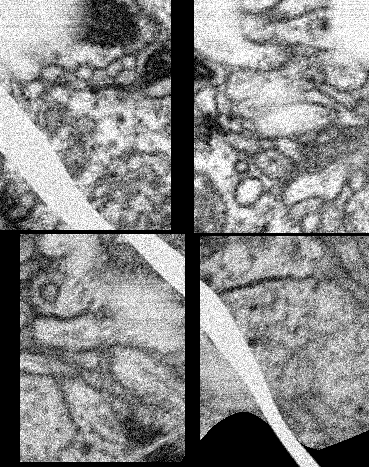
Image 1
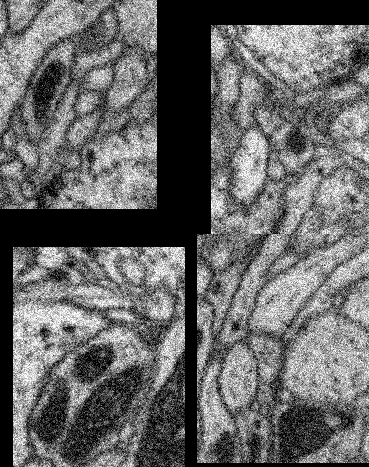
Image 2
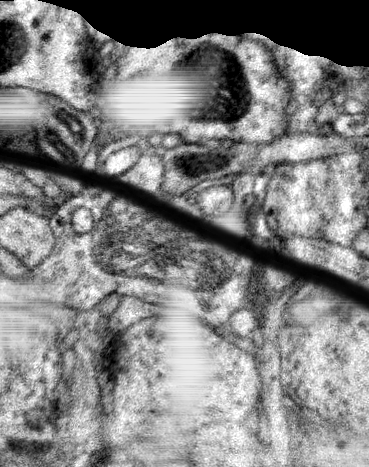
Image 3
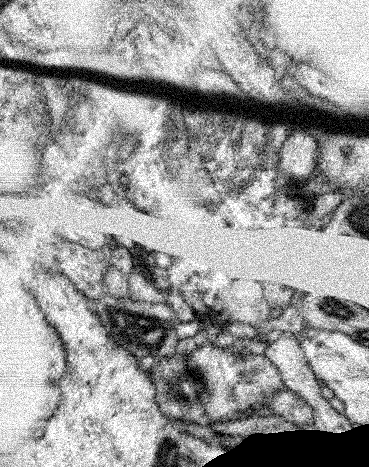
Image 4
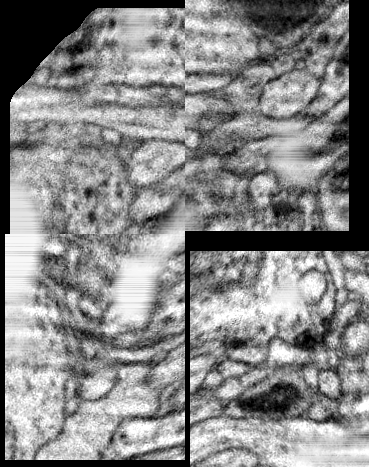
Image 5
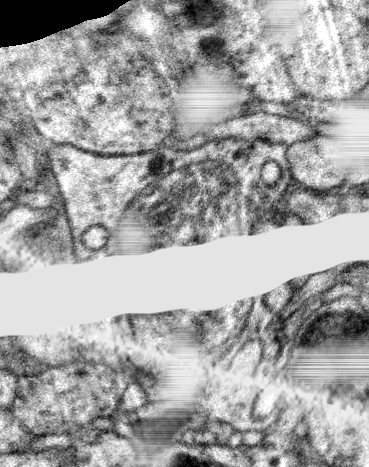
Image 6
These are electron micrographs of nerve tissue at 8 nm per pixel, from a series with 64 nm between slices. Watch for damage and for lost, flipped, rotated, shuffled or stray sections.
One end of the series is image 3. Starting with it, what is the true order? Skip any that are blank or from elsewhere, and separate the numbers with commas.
3, 6, 1, 4, 5, 2

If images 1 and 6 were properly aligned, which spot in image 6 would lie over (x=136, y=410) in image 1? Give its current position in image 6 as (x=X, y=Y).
(x=209, y=69)

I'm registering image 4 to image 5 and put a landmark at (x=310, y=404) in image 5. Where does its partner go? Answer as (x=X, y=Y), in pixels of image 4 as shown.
(x=156, y=352)

